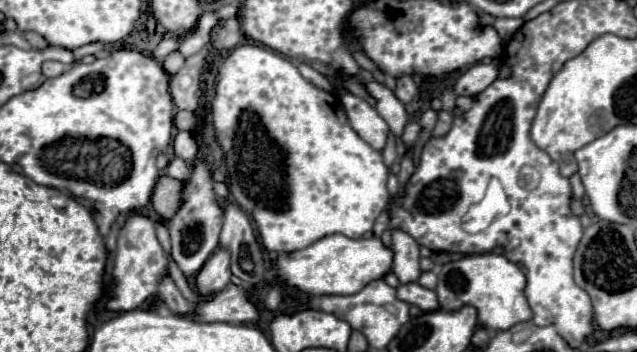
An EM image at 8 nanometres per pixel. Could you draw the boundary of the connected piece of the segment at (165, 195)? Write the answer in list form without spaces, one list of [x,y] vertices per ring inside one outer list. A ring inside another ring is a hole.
[[[163,175],[157,181],[153,197],[151,197],[153,209],[159,213],[163,223],[169,223],[173,219],[173,215],[181,207],[181,201],[183,201],[183,185],[179,181]]]

